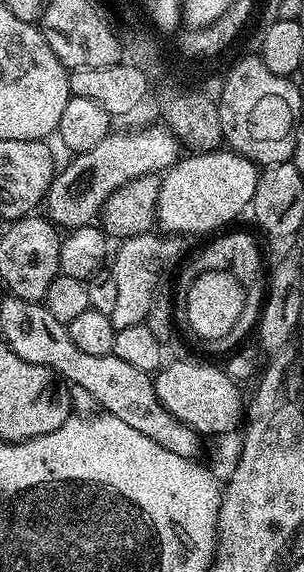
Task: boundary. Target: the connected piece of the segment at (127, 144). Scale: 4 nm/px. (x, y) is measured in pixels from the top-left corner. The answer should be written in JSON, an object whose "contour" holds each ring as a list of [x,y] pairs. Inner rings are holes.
{"contour":[[[165,125],[142,127],[139,131],[117,131],[106,135],[93,149],[77,152],[71,158],[74,160],[55,174],[44,200],[44,215],[51,223],[62,229],[91,226],[101,216],[106,199],[128,185],[128,181],[165,173],[180,158],[179,136]]]}

